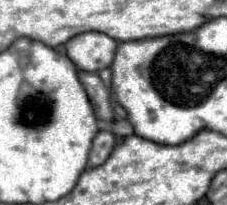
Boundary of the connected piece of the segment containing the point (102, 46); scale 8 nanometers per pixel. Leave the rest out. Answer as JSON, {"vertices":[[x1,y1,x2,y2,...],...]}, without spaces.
{"vertices":[[87,31,67,41,65,49,67,49,67,57,77,65,77,69,97,73,111,65,115,57,117,41,105,33]]}

